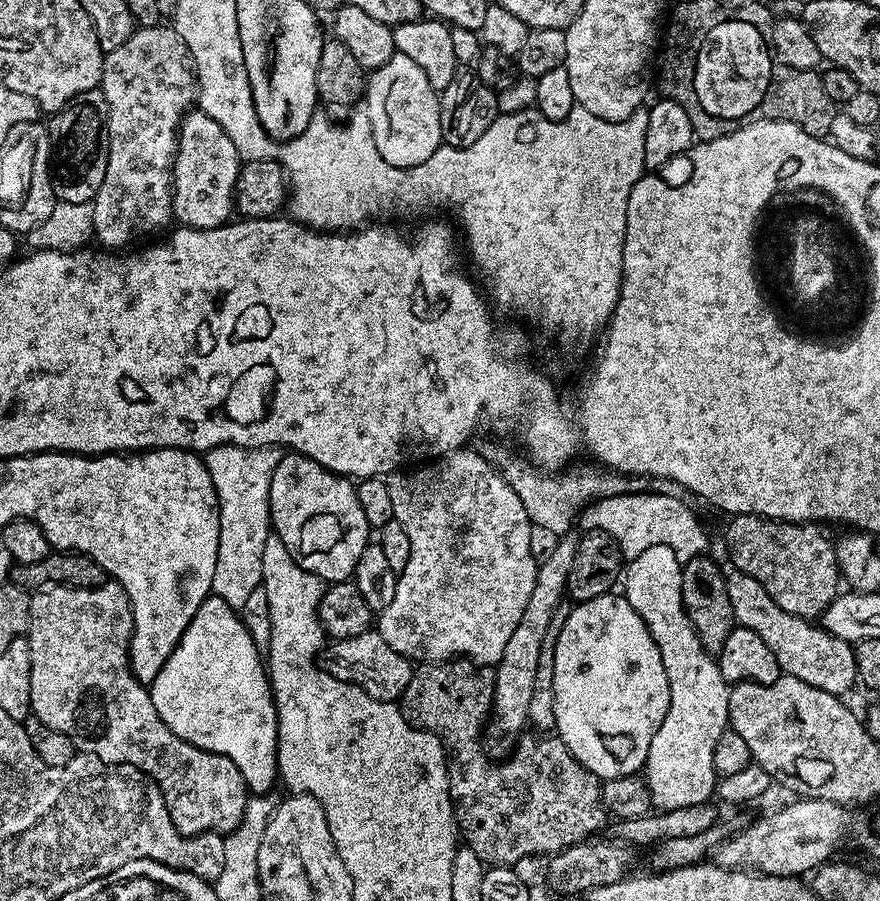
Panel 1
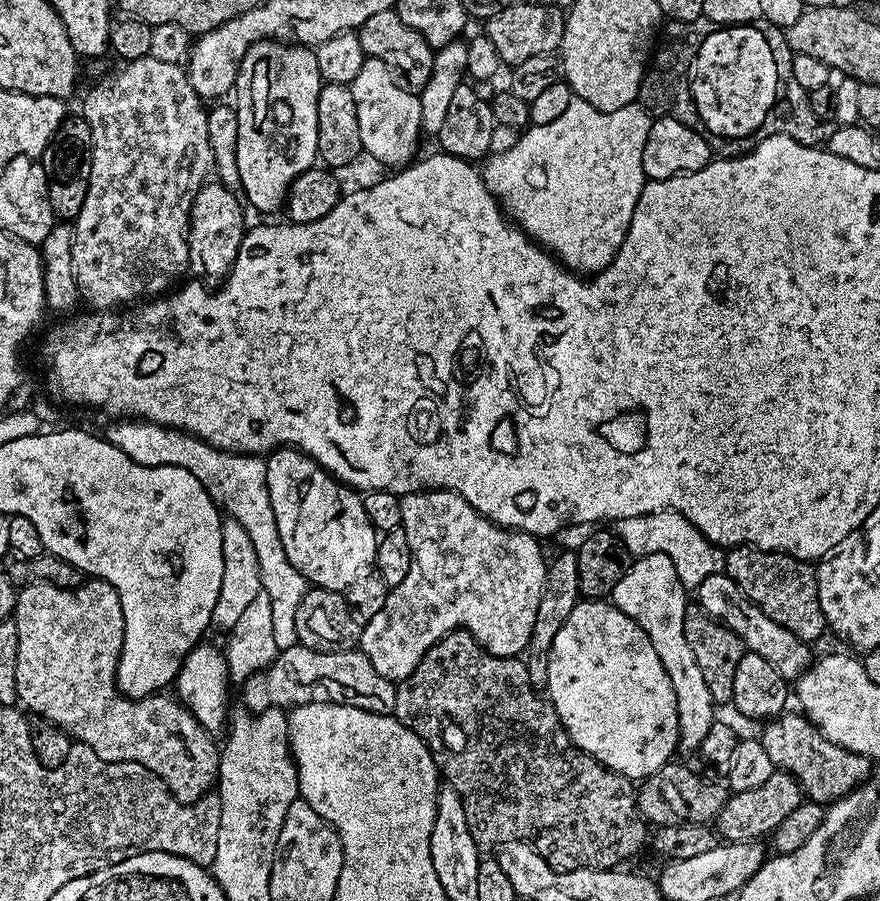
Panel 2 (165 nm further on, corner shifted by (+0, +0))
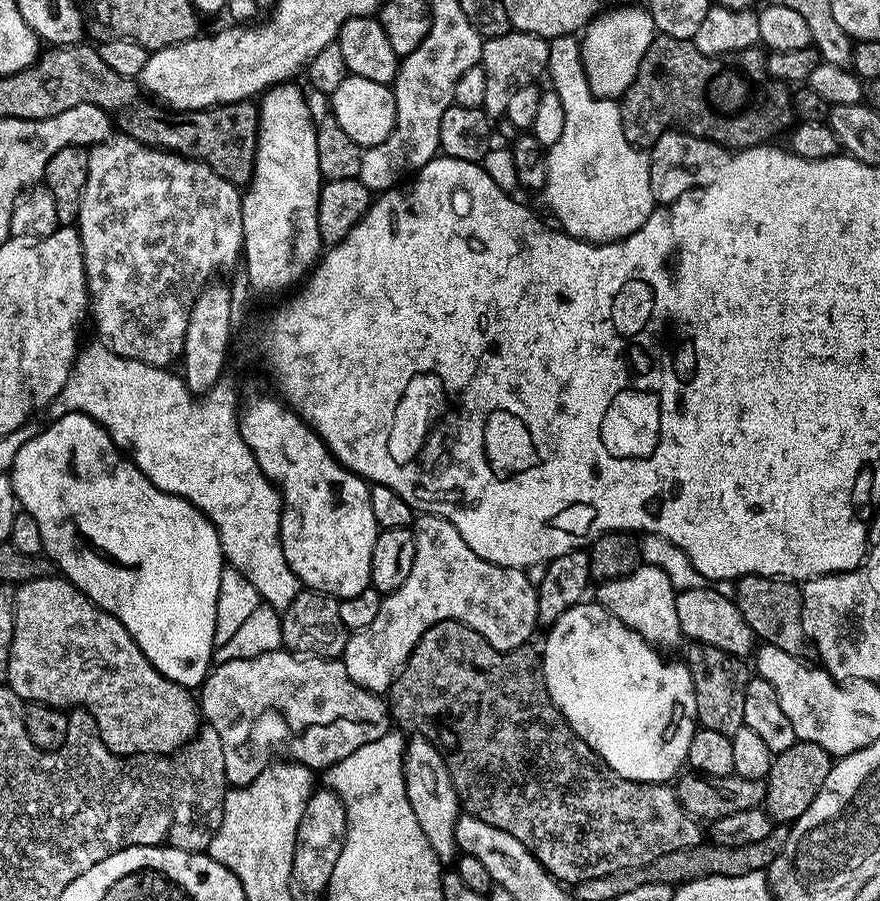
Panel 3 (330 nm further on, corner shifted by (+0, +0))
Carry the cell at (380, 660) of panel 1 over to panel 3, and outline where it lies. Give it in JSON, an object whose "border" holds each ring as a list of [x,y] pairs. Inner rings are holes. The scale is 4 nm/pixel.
{"border":[[[287,650],[267,651],[258,657],[242,658],[241,660],[232,659],[225,664],[215,665],[198,689],[198,703],[203,719],[210,726],[214,726],[214,730],[218,730],[218,738],[222,738],[224,775],[228,777],[229,785],[232,786],[254,782],[254,778],[258,774],[262,774],[262,770],[269,764],[269,758],[275,757],[272,756],[275,752],[288,751],[289,753],[284,753],[287,753],[293,761],[305,764],[307,768],[313,770],[323,770],[329,768],[332,764],[337,764],[342,758],[354,754],[354,750],[358,750],[358,746],[366,746],[366,742],[375,742],[377,738],[382,738],[382,734],[390,731],[390,709],[387,703],[377,693],[367,692],[362,686],[353,682],[350,674],[346,674],[343,659],[293,654]]]}

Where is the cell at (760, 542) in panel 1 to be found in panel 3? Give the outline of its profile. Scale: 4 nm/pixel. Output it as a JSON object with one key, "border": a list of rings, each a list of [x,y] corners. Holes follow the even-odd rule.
{"border":[[[742,576],[735,581],[734,599],[757,641],[778,646],[778,650],[786,650],[791,656],[803,657],[804,651],[809,651],[810,641],[802,622],[804,597],[793,581],[771,576]]]}

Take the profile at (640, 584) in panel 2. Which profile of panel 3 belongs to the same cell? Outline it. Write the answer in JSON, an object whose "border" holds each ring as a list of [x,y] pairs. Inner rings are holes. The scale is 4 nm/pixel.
{"border":[[[641,563],[630,574],[622,578],[603,581],[594,596],[595,603],[603,606],[611,616],[617,616],[631,632],[636,632],[646,642],[657,649],[676,648],[682,641],[678,626],[678,606],[676,605],[677,588],[660,568]]]}

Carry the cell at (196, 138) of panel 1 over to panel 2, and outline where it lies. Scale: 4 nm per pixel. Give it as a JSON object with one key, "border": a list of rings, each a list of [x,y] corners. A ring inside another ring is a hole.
{"border":[[[205,183],[192,203],[192,221],[188,227],[188,254],[195,267],[197,264],[210,279],[220,282],[231,272],[242,238],[246,235],[245,205],[241,197],[236,197],[226,185],[212,183]]]}

